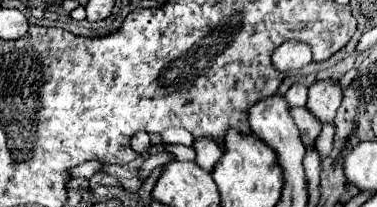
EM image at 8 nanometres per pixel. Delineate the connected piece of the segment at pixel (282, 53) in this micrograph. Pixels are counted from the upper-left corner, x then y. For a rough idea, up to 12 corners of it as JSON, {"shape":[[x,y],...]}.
{"shape":[[286,41],[272,53],[278,71],[294,71],[312,61],[302,41]]}

